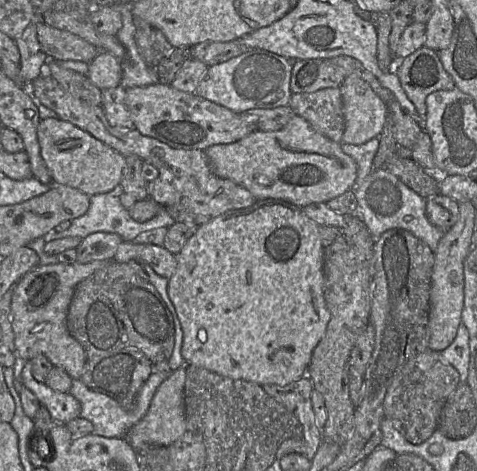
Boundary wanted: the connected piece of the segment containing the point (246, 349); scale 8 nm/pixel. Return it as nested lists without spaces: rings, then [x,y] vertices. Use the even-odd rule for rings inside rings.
[[[254,203],[248,208],[227,211],[200,225],[181,251],[175,255],[176,268],[168,279],[167,292],[183,332],[181,353],[185,364],[194,364],[222,376],[256,382],[259,385],[287,385],[308,375],[312,352],[324,336],[331,314],[324,297],[324,247],[320,239],[320,226],[307,217],[301,208],[303,207]]]

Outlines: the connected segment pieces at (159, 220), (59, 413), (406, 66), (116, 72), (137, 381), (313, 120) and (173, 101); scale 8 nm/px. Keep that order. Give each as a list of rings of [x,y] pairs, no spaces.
[[[121,184],[117,185],[113,190],[103,194],[96,194],[90,197],[90,206],[87,212],[71,221],[71,226],[64,232],[52,233],[54,238],[79,237],[81,239],[96,232],[108,232],[118,234],[123,241],[130,242],[134,240],[141,232],[152,230],[160,227],[169,228],[175,223],[175,220],[162,207],[159,208],[157,214],[148,221],[137,222],[128,213],[119,200],[119,196],[123,193]]]
[[[31,360],[23,362],[21,380],[35,394],[40,404],[47,408],[53,421],[67,424],[80,416],[81,404],[73,395],[55,391],[33,377]]]
[[[425,45],[409,56],[399,59],[396,66],[401,85],[415,105],[421,118],[427,114],[427,96],[439,90],[452,90],[455,83],[435,51]]]
[[[99,52],[88,64],[86,76],[101,90],[115,88],[122,79],[121,61],[109,52]]]
[[[126,348],[119,352],[114,352],[106,357],[106,359],[100,359],[99,362],[96,362],[93,374],[91,374],[91,364],[89,368],[86,368],[85,363],[84,372],[79,379],[89,389],[113,398],[123,409],[132,410],[141,387],[148,380],[152,371],[153,364],[142,351],[136,348]]]
[[[340,87],[324,88],[313,93],[293,93],[289,106],[317,132],[342,143],[345,119]]]
[[[155,83],[125,90],[125,103],[134,127],[141,134],[173,148],[205,151],[210,146],[233,143],[257,131],[254,124],[241,119],[240,113],[202,98],[196,92],[178,90],[171,84]]]

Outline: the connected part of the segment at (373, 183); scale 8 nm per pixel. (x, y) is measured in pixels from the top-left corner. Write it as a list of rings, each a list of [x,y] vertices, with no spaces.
[[[380,137],[355,145],[342,143],[342,150],[357,164],[357,178],[354,191],[358,202],[358,217],[366,224],[374,238],[392,229],[404,229],[426,243],[435,253],[439,241],[446,231],[433,225],[426,215],[427,199],[407,187],[386,168],[373,169],[373,161],[380,144]]]

